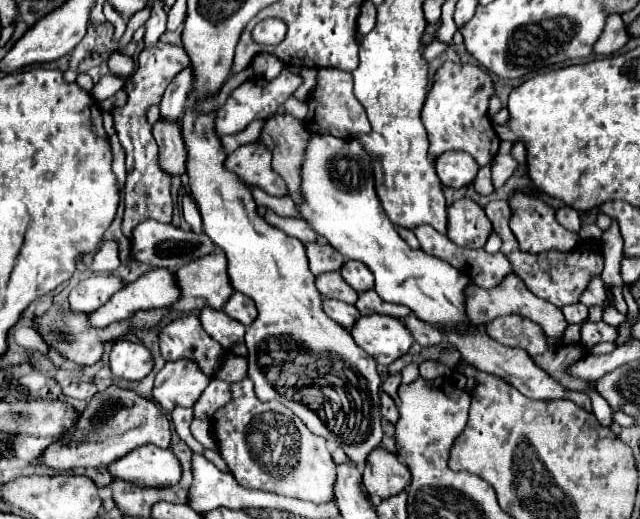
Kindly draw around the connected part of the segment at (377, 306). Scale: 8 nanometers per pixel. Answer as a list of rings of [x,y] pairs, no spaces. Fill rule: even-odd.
[[[364,291],[358,295],[358,301],[354,307],[360,311],[360,315],[370,315],[370,313],[382,313],[382,315],[392,315],[392,317],[406,317],[410,311],[404,305],[394,305],[386,303],[376,295],[376,291]]]

